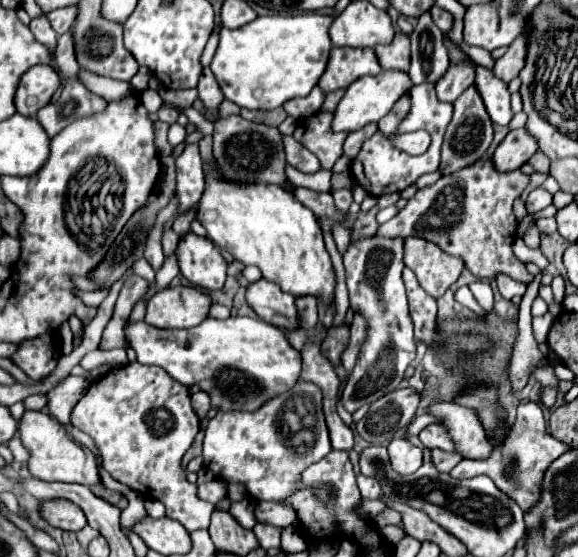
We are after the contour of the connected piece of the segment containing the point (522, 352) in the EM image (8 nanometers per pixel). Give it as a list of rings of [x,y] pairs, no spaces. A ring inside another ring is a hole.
[[[540,271],[532,280],[532,284],[528,284],[528,290],[522,298],[520,304],[520,322],[518,322],[518,340],[514,346],[514,358],[512,358],[512,366],[510,366],[510,378],[512,378],[512,386],[514,390],[524,388],[524,384],[528,382],[528,374],[536,368],[536,366],[548,366],[548,356],[544,356],[532,336],[532,316],[530,316],[530,306],[532,300],[538,296],[538,286],[542,279]]]

